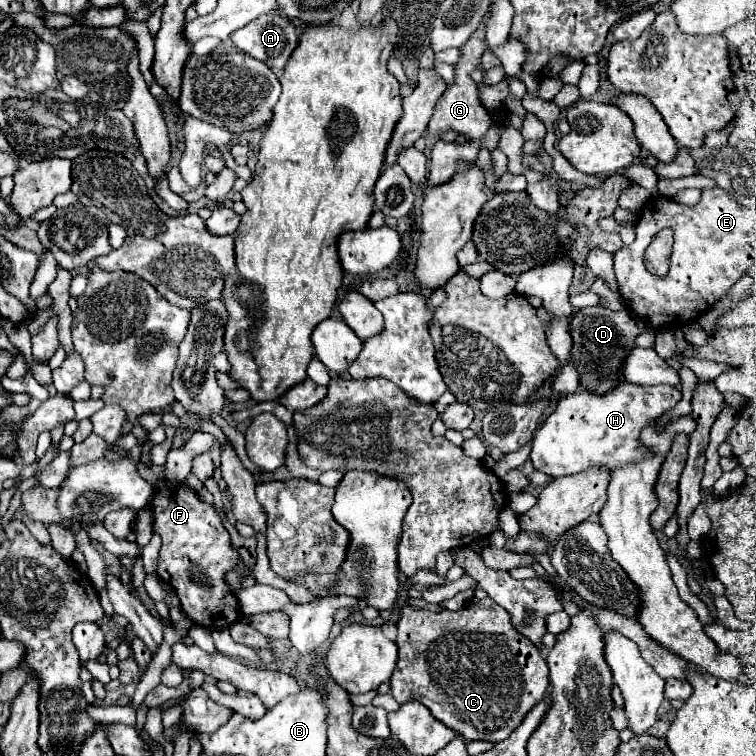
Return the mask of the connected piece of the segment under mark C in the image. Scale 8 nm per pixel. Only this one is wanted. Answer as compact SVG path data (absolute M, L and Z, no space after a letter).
M490 597L482 601L474 599L460 611L444 609L440 613L406 605L402 607L402 617L396 627L398 665L392 675L394 699L400 705L408 703L408 699L424 703L438 721L460 733L464 739L482 739L490 743L508 739L508 735L526 717L526 713L544 697L550 685L548 665L540 649L512 627L510 613L504 607L496 605L496 601Z

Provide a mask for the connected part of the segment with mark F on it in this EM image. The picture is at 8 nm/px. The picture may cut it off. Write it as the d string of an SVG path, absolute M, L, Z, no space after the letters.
M162 481L152 491L150 511L154 519L152 533L162 539L158 575L176 591L182 611L206 629L222 629L236 623L240 617L238 599L226 585L224 575L236 565L238 553L230 547L228 531L216 509L202 501L186 483Z

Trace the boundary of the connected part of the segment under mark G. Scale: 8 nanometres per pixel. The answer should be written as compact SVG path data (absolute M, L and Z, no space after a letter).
M490 9L486 11L484 19L480 21L478 29L472 33L472 37L462 45L460 49L460 61L454 65L454 83L452 87L448 87L444 91L444 95L438 99L436 107L434 107L434 115L430 119L430 125L426 129L428 135L440 135L444 131L460 131L460 133L466 133L470 139L480 139L486 135L488 127L492 125L492 119L488 115L488 111L484 107L480 107L480 99L478 99L478 83L470 77L470 73L474 69L480 67L480 61L482 61L482 55L488 51L488 45L486 45L486 39L484 39L484 25L488 23L488 17L490 17Z

